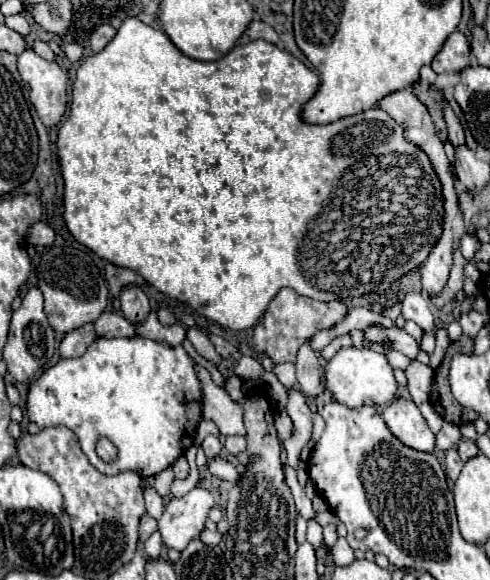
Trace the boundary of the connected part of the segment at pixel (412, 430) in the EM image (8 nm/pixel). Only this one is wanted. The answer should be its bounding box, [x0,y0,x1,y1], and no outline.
[382,400,436,452]

